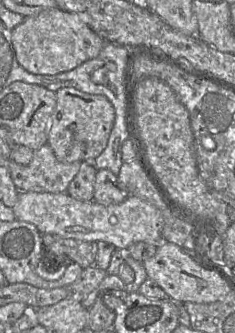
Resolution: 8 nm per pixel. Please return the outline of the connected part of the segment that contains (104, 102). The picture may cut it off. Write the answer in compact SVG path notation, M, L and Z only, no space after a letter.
M65 87L56 92L56 107L48 128L47 144L56 158L64 163L92 162L106 148L115 122L115 109L103 95L84 93Z

